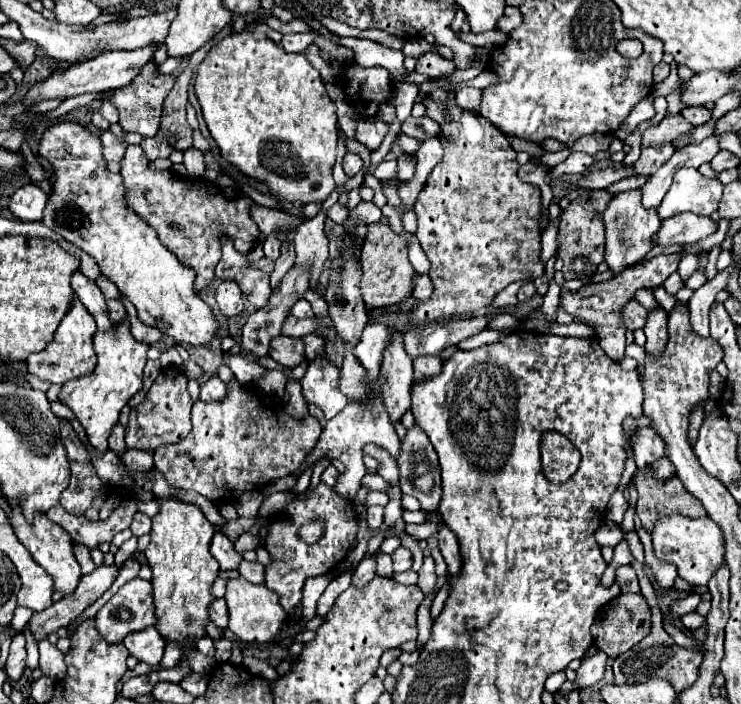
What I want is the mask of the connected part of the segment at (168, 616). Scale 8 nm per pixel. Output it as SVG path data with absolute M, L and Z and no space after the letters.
M160 499L160 505L162 511L152 519L152 539L144 551L154 573L152 583L158 619L156 629L166 641L180 643L180 661L186 661L188 655L196 651L194 641L206 637L206 625L210 623L208 607L214 599L210 589L220 573L220 565L210 553L214 525L196 505L188 505L178 499Z

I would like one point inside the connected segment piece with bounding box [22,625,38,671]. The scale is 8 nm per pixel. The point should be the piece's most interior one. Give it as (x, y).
(30, 643)

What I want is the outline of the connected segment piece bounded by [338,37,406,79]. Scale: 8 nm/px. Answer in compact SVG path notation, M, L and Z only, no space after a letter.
M344 37L338 43L346 45L354 51L354 61L360 67L376 67L376 65L384 67L390 71L392 79L398 73L406 73L406 69L402 65L402 61L404 61L402 51L394 51L394 49L384 47L384 45L378 45L378 43L372 43L366 39L354 39L354 37Z

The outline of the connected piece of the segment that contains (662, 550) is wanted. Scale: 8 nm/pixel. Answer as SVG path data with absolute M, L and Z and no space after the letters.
M670 515L660 519L652 529L654 553L662 561L670 561L678 567L678 575L690 585L706 585L716 569L724 563L724 533L720 527L708 519L688 519L680 515Z

